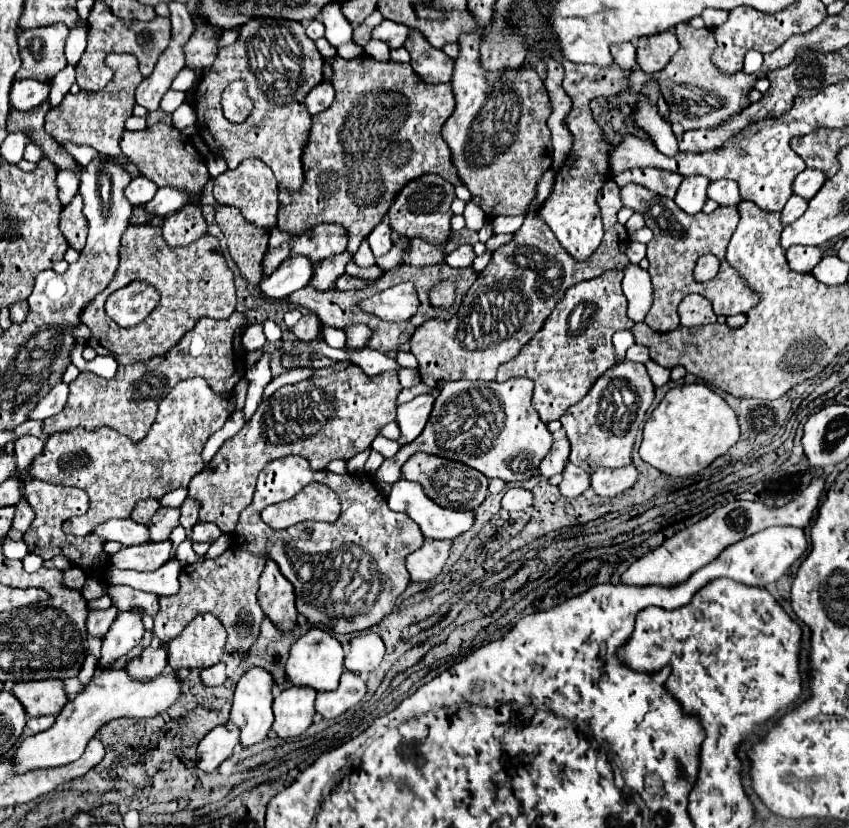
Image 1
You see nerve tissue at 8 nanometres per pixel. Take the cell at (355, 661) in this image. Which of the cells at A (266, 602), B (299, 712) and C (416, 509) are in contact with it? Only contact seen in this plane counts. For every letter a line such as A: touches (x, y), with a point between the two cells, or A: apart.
A: apart
B: apart
C: apart

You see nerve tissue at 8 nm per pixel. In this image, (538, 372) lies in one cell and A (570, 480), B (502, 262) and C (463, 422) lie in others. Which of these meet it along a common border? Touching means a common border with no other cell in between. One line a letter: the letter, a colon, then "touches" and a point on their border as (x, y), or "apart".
A: apart
B: touches (550, 314)
C: touches (531, 395)

